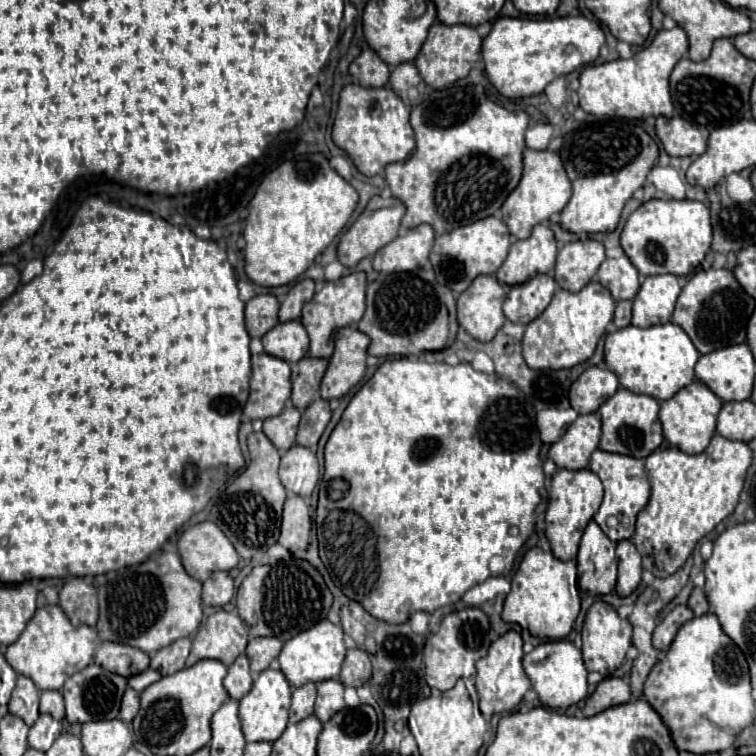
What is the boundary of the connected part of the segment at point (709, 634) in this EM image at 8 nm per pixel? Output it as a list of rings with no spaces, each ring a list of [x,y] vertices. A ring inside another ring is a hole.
[[[714,613],[694,617],[690,619],[690,623],[684,623],[678,629],[674,643],[666,651],[666,657],[654,665],[654,671],[650,671],[644,683],[644,699],[656,709],[656,713],[668,725],[676,747],[680,751],[690,751],[696,755],[718,753],[718,751],[728,749],[734,743],[736,735],[744,727],[752,725],[754,721],[754,699],[752,699],[752,689],[750,689],[748,663],[742,651],[722,631],[718,617]]]

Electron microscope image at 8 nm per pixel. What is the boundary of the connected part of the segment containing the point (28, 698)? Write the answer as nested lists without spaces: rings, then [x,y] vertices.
[[[20,675],[12,691],[8,711],[24,719],[24,723],[30,727],[38,719],[38,699],[40,699],[40,689],[34,685],[34,681]]]

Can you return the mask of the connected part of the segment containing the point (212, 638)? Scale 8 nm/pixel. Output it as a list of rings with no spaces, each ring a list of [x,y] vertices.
[[[216,611],[206,619],[204,627],[198,629],[186,667],[200,659],[218,659],[228,667],[238,655],[244,653],[246,643],[248,631],[242,619],[234,611]]]

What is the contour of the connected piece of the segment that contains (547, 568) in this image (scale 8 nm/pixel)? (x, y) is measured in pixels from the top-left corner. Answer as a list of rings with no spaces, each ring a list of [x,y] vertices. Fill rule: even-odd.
[[[534,547],[526,551],[518,571],[512,577],[512,589],[506,595],[502,619],[508,623],[518,623],[522,629],[528,629],[536,637],[562,639],[570,633],[580,609],[581,597],[576,559],[566,561],[564,565],[550,550]]]

